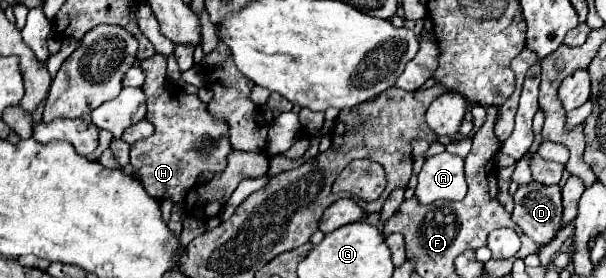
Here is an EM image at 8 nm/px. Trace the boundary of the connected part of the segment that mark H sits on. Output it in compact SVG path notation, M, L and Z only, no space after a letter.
M158 53L142 63L146 73L146 81L142 85L148 103L146 119L156 131L152 137L132 145L130 165L134 167L134 175L142 181L148 195L156 199L168 197L172 201L180 201L200 175L218 175L226 169L226 157L232 151L232 145L228 141L228 125L224 125L224 121L216 121L198 95L188 95L182 87L168 85L164 67L166 57L160 57Z

